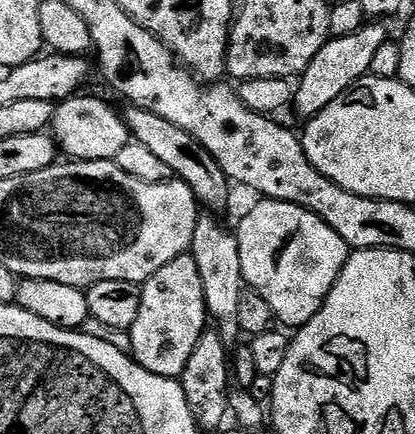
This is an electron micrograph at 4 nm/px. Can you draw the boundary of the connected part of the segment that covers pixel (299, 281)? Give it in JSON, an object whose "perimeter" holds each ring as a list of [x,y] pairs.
{"perimeter":[[[260,199],[247,212],[247,217],[237,227],[239,237],[239,253],[241,254],[241,270],[246,287],[250,291],[261,294],[265,302],[273,310],[275,320],[291,330],[298,330],[307,324],[323,308],[323,303],[333,290],[341,270],[347,265],[349,249],[341,234],[333,230],[317,214],[305,210],[296,204],[280,200]]]}

